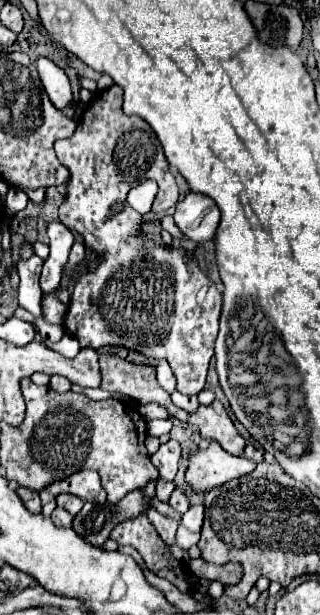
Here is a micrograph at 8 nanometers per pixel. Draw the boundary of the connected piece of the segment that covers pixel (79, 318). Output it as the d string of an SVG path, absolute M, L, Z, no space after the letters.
M110 86L108 90L98 92L98 96L94 94L90 104L86 104L74 136L58 140L54 148L58 160L70 170L66 198L60 206L60 222L70 230L76 230L84 238L84 246L96 252L100 260L94 272L76 278L64 320L64 332L74 336L80 342L80 348L98 350L104 346L120 346L140 352L146 358L164 358L174 372L176 390L186 396L198 394L206 384L208 364L214 354L222 294L200 270L196 258L186 254L182 246L168 248L164 244L134 242L138 228L132 228L132 206L126 202L126 194L132 186L138 186L144 180L156 180L156 210L168 210L178 202L178 186L154 130L142 118L126 116L122 112L122 88Z

